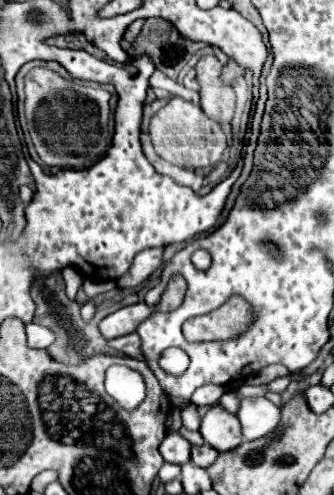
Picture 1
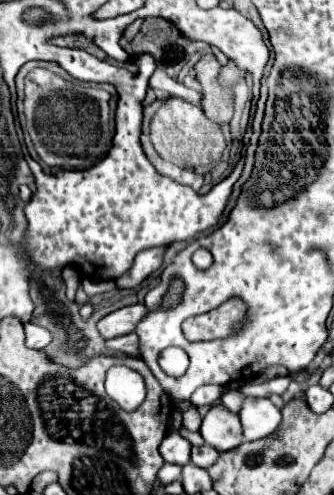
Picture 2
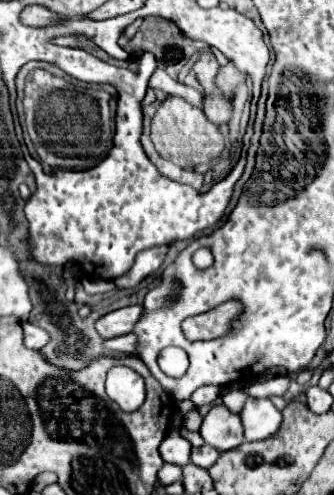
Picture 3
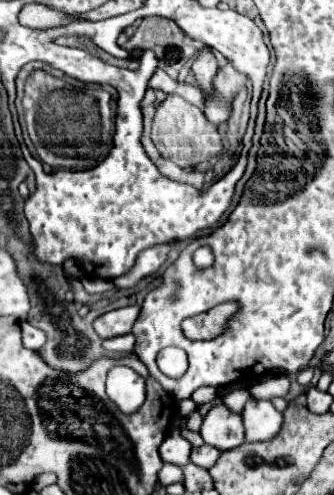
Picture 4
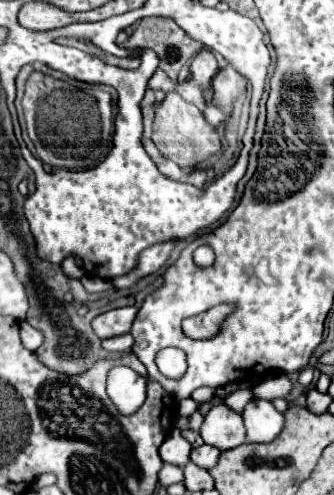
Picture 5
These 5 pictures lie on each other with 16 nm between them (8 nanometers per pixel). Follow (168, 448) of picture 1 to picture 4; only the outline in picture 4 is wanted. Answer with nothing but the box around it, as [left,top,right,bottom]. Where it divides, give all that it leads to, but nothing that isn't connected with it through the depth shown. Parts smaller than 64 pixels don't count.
[160,428,192,466]

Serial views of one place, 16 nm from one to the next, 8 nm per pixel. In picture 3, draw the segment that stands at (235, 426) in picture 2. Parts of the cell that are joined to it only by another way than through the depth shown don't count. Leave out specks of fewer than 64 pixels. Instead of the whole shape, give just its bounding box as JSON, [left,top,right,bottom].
[200,404,244,452]

